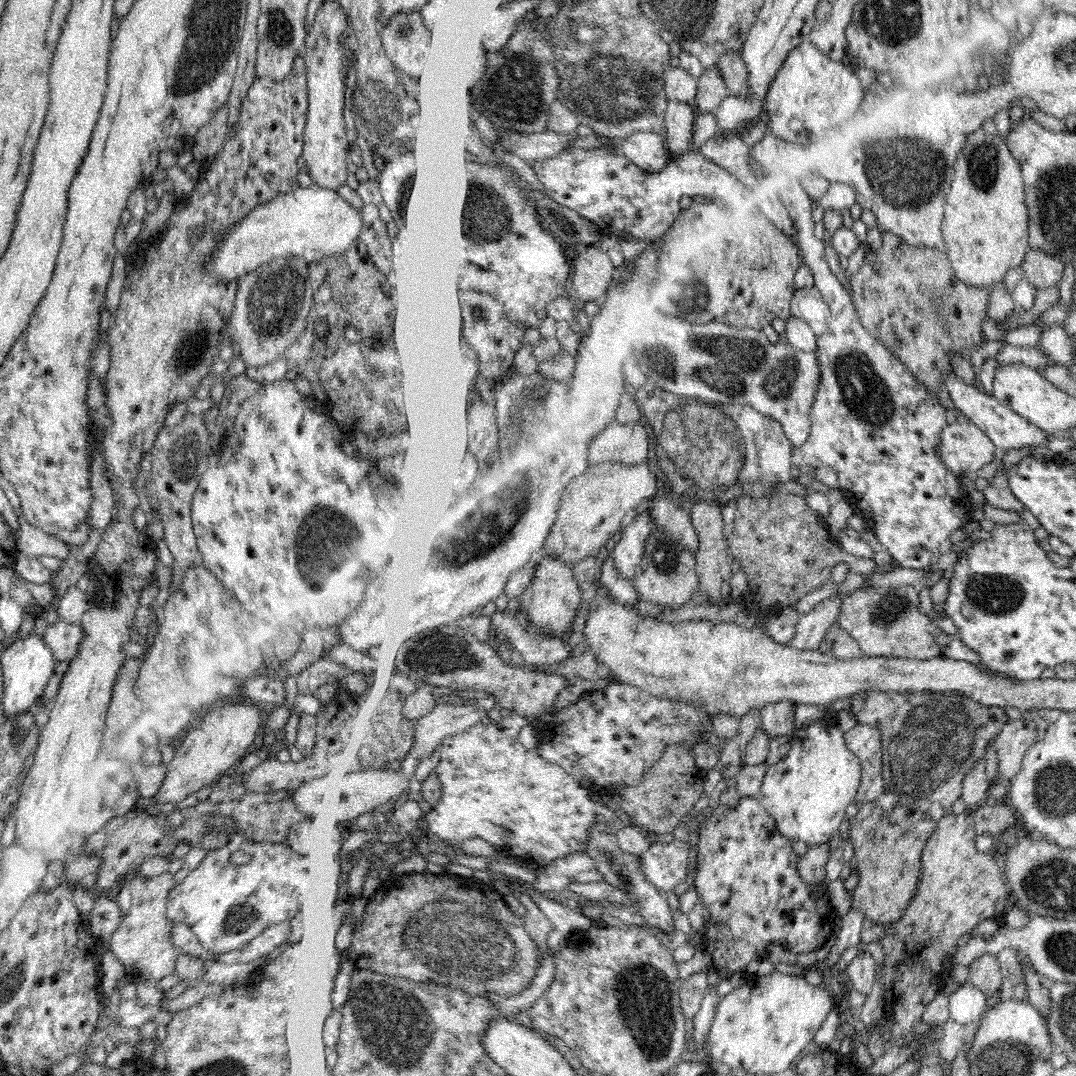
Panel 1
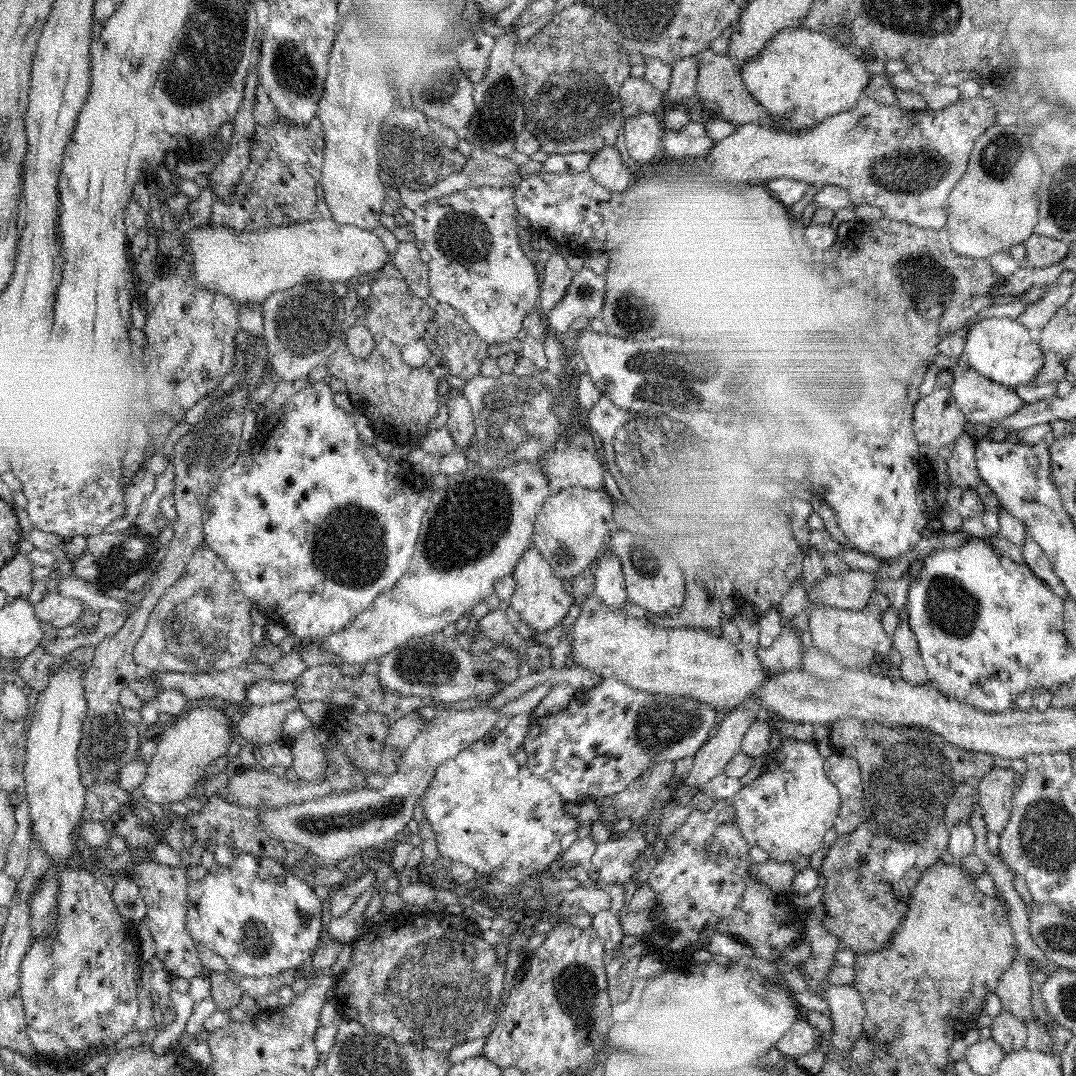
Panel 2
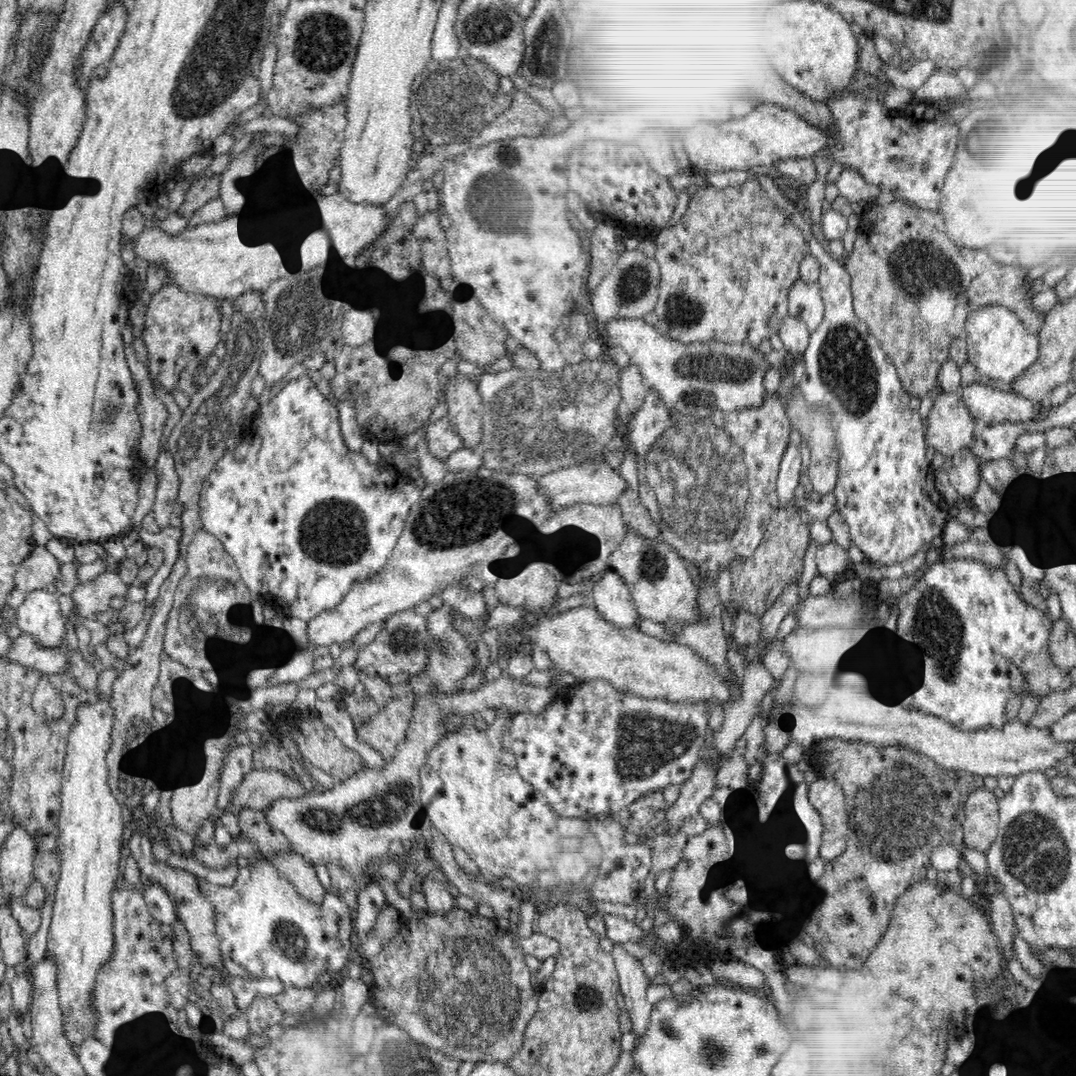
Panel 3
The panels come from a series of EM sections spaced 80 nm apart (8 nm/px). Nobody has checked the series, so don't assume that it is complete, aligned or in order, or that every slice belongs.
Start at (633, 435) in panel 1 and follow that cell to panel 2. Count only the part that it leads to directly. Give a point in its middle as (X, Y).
(577, 468)

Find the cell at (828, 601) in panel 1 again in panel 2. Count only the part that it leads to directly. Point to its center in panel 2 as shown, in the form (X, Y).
(785, 654)

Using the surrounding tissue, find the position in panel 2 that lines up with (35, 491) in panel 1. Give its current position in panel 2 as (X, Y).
(49, 490)

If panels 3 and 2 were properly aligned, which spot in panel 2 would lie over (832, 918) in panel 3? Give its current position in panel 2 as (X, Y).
(842, 897)

